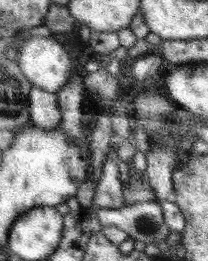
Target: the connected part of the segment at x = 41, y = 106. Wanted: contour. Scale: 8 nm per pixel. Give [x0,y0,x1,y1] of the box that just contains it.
[29,85,61,131]

